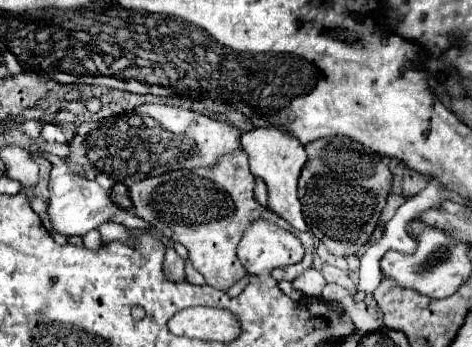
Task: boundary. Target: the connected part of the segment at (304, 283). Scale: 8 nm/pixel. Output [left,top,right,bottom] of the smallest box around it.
[291,269,325,297]

